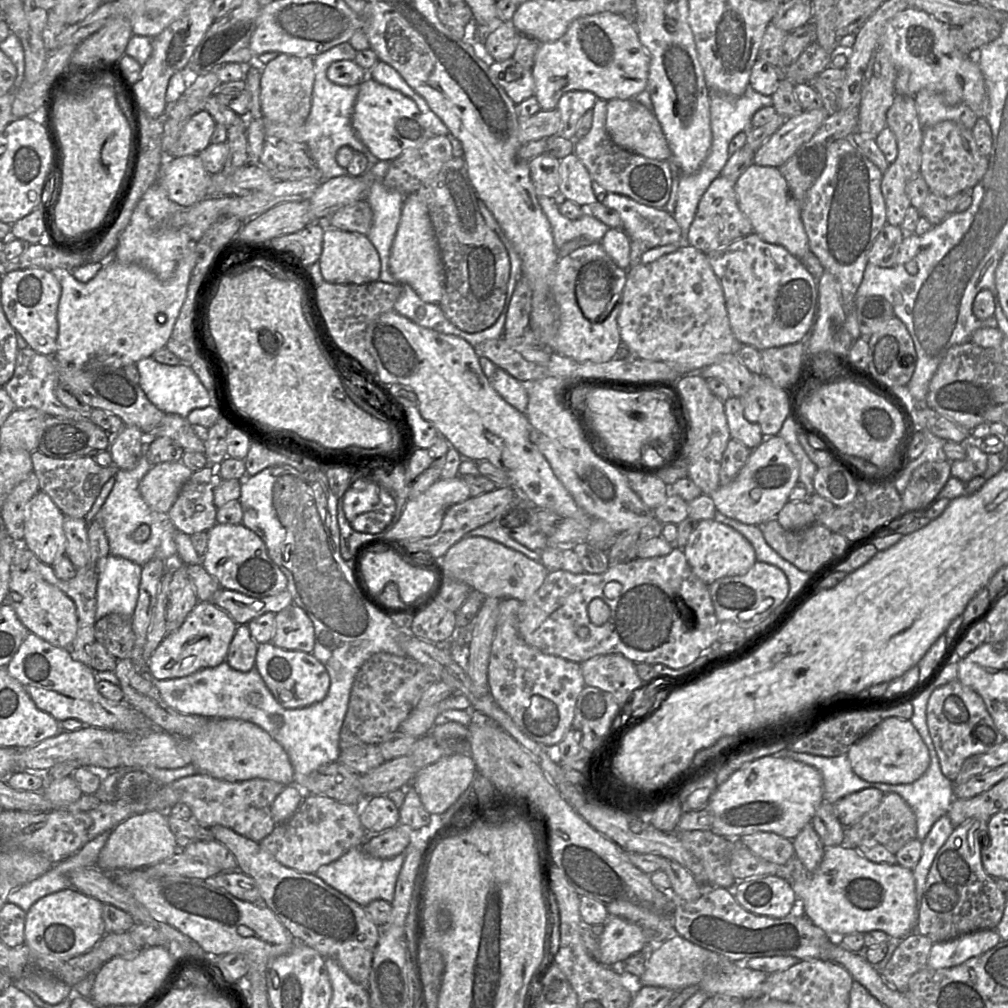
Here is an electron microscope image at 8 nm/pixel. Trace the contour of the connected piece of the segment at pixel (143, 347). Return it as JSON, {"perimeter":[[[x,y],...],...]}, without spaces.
{"perimeter":[[[196,243],[191,244],[178,262],[171,277],[161,281],[151,271],[136,265],[122,264],[112,257],[88,282],[79,282],[64,268],[51,272],[61,285],[61,296],[57,310],[57,350],[52,356],[57,367],[86,370],[98,366],[124,368],[151,357],[164,347],[171,338],[174,324],[184,303],[192,270],[197,262]]]}

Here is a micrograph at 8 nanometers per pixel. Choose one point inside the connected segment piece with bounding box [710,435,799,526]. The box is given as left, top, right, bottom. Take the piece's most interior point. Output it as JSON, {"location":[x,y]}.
{"location":[762,487]}

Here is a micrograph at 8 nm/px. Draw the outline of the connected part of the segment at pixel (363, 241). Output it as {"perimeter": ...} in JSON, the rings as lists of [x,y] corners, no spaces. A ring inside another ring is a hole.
{"perimeter":[[[327,227],[323,235],[322,253],[318,261],[325,282],[334,284],[367,284],[379,280],[381,262],[369,238],[357,232]]]}

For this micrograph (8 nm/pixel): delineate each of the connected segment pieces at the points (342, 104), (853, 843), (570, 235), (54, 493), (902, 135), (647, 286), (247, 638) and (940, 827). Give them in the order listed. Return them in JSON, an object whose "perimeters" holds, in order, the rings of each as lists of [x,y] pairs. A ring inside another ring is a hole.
{"perimeters":[[[[345,42],[314,57],[315,80],[312,91],[311,110],[304,123],[306,132],[305,147],[308,155],[320,170],[322,180],[347,175],[347,169],[341,167],[336,160],[337,152],[342,147],[348,146],[356,152],[363,153],[368,159],[369,167],[379,161],[358,138],[351,125],[353,107],[358,95],[359,86],[337,85],[326,76],[327,69],[333,62],[340,60],[353,61],[356,58],[356,54],[357,51],[351,44]]],[[[884,793],[876,808],[866,813],[851,826],[845,827],[842,846],[856,849],[858,846],[880,844],[891,853],[896,854],[905,844],[916,839],[916,833],[916,817],[909,805],[896,793]]],[[[538,197],[538,203],[550,223],[557,251],[565,243],[574,239],[584,239],[590,244],[600,243],[605,233],[610,229],[610,227],[588,213],[584,213],[576,220],[564,217],[552,198]]],[[[35,450],[31,452],[31,460],[33,472],[39,481],[39,489],[51,497],[65,516],[75,519],[85,518],[103,485],[120,470],[114,463],[108,467],[100,466],[93,456],[56,459]]],[[[896,94],[894,101],[887,111],[887,126],[892,130],[897,142],[897,157],[889,164],[881,181],[881,190],[886,204],[887,223],[900,226],[908,208],[911,206],[906,192],[907,183],[912,177],[920,174],[921,145],[923,128],[920,125],[914,95]]],[[[686,243],[651,263],[640,263],[626,271],[617,323],[621,341],[630,353],[644,360],[665,362],[680,375],[699,372],[722,355],[738,354],[743,346],[732,333],[723,290],[707,255]]],[[[238,625],[228,649],[227,663],[237,671],[250,671],[255,667],[258,645],[248,625]]],[[[947,815],[939,818],[922,842],[921,858],[913,870],[918,907],[924,892],[928,872],[939,849],[945,844],[954,830]]]]}

